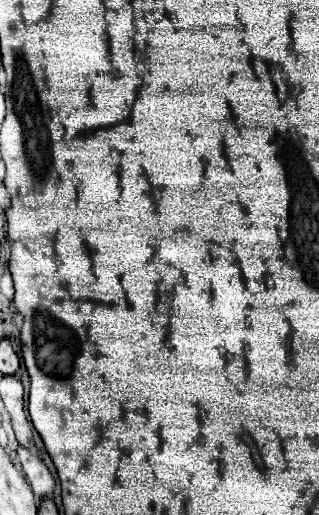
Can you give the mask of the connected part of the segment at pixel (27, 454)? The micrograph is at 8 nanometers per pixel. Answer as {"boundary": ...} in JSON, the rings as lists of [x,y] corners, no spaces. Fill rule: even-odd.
{"boundary":[[[22,446],[18,448],[18,460],[24,468],[26,480],[32,486],[34,496],[36,498],[48,496],[54,490],[54,478],[50,474],[50,470],[46,468],[46,464],[36,454],[32,454],[28,448],[22,448]]]}

